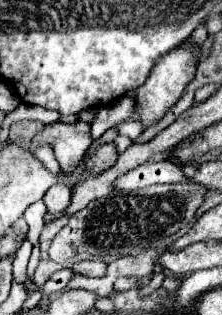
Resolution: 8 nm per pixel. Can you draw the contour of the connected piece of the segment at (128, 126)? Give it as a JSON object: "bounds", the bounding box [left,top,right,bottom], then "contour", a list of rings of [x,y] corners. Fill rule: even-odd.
{"bounds":[117,120,143,140],"contour":[[[125,120],[125,122],[121,122],[121,124],[117,126],[117,130],[119,130],[119,134],[129,136],[131,140],[137,140],[139,134],[143,132],[143,124],[139,124],[137,120]]]}

